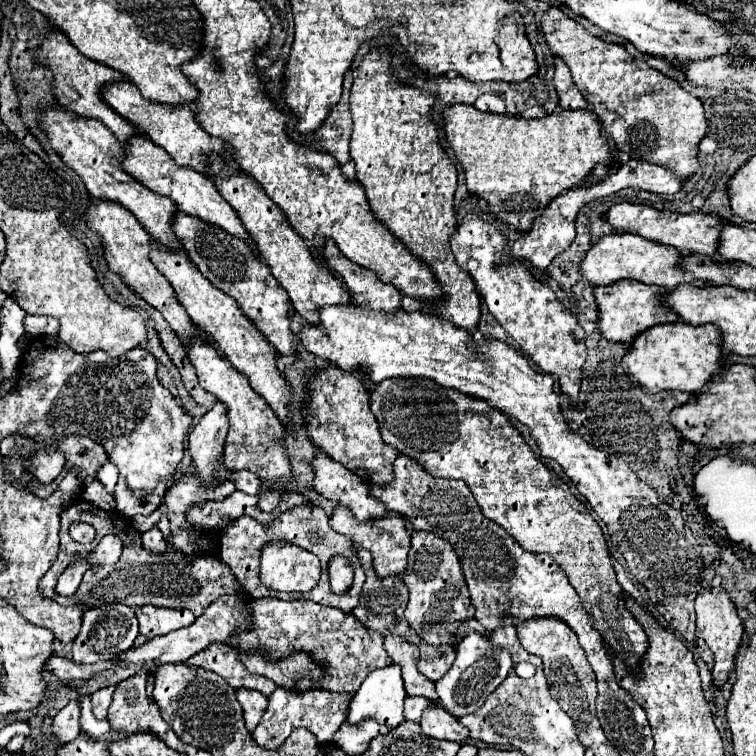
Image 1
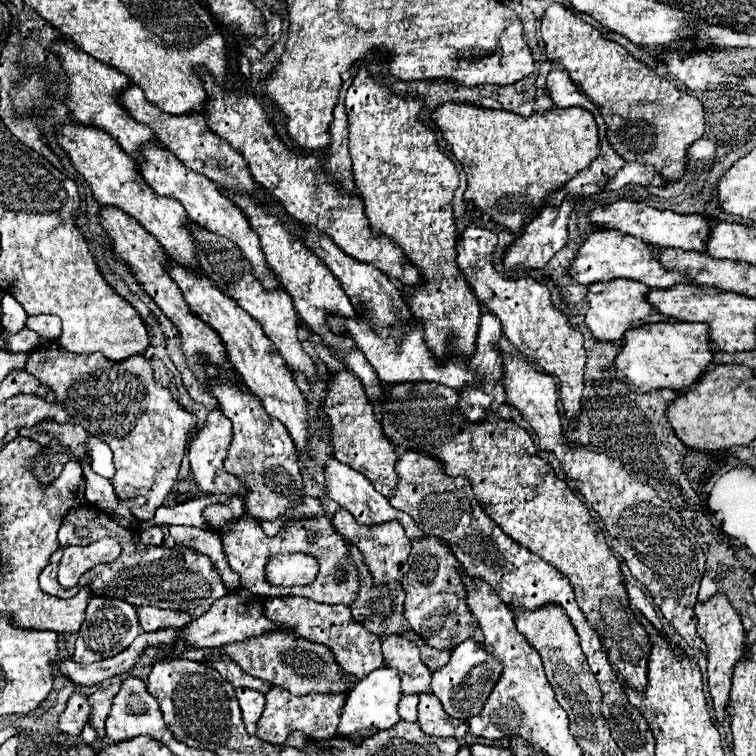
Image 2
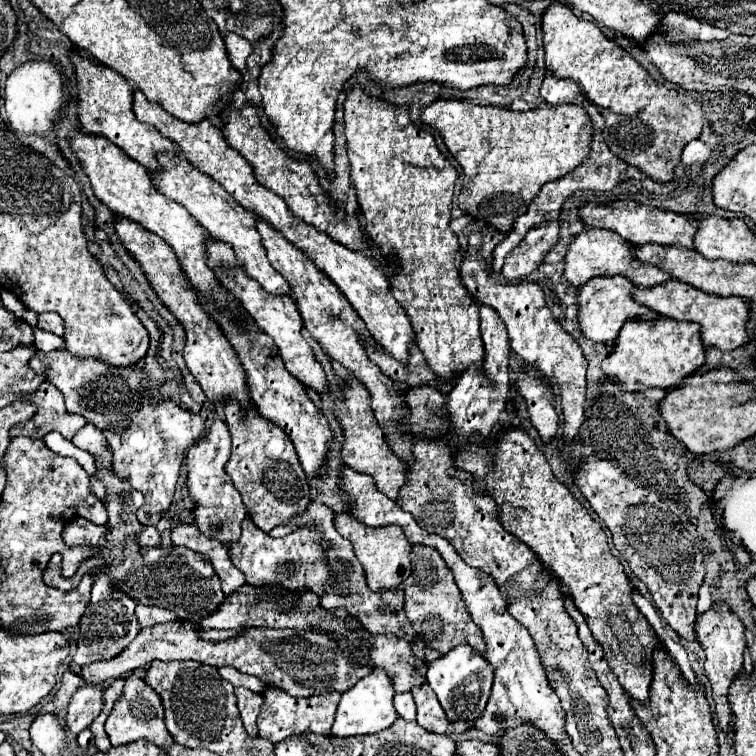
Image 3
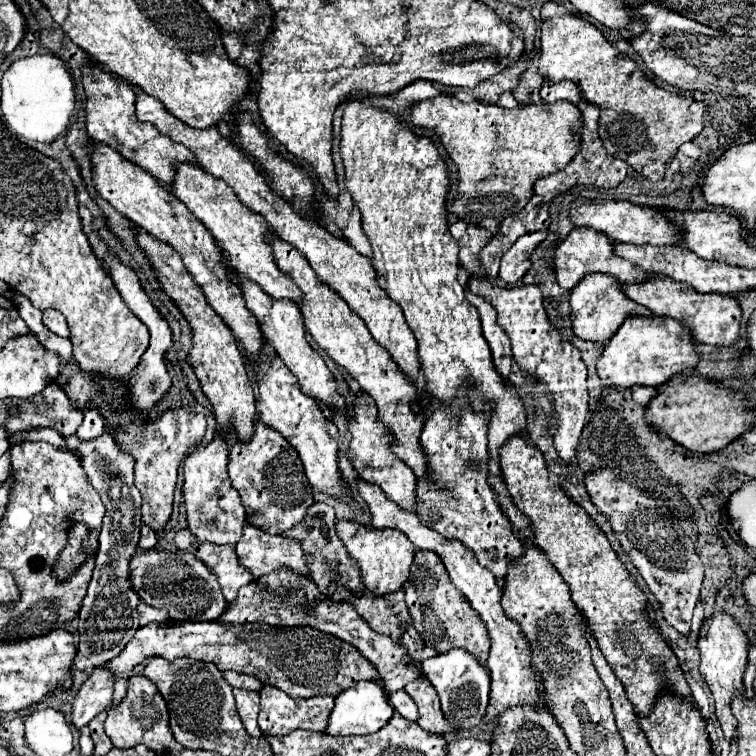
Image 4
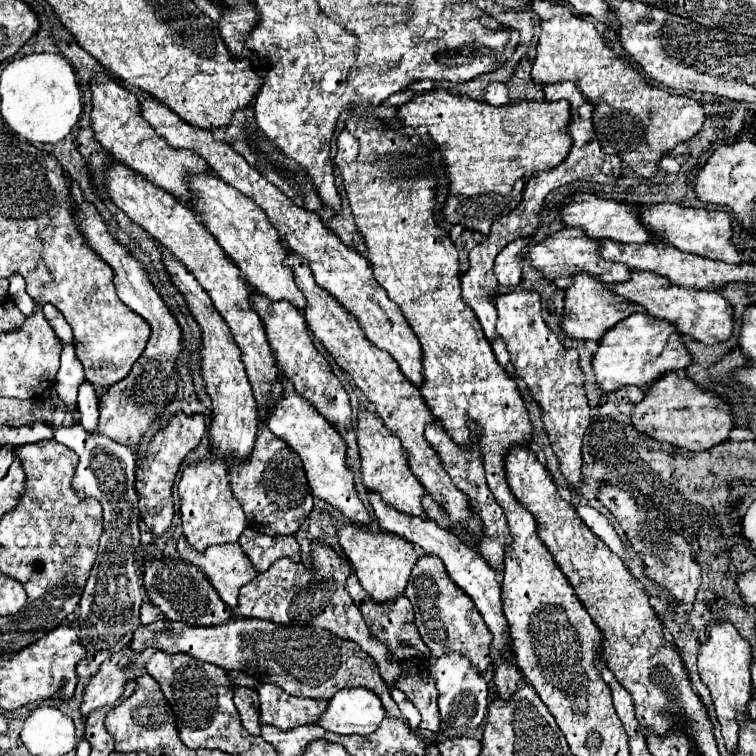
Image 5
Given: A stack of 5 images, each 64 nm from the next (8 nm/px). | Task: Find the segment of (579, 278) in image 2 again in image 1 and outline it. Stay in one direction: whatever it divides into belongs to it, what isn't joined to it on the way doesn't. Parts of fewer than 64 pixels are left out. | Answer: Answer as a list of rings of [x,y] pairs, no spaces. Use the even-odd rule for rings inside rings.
[[[608,234],[598,238],[586,252],[584,260],[580,262],[580,276],[588,278],[588,282],[604,286],[612,284],[622,278],[638,280],[642,284],[656,284],[660,288],[672,290],[678,284],[696,284],[696,286],[706,286],[704,282],[698,282],[692,274],[684,274],[684,270],[678,268],[680,262],[680,252],[672,246],[662,246],[656,242],[648,242],[642,236],[636,234]]]

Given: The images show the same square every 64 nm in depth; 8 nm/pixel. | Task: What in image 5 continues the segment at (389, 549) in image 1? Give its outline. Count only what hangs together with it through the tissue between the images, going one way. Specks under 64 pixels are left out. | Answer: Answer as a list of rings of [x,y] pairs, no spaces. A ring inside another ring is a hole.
[[[348,524],[338,530],[338,542],[352,562],[362,588],[372,600],[376,600],[376,604],[394,604],[396,598],[404,594],[410,572],[418,560],[418,552],[412,544],[408,544],[408,540],[394,534],[372,534],[370,530],[364,530],[356,524]]]

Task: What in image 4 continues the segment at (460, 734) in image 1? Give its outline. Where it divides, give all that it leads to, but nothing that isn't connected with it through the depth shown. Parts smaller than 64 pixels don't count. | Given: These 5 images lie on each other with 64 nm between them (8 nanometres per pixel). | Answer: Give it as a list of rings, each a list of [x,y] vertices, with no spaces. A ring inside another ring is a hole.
[[[418,676],[416,680],[412,680],[410,684],[404,686],[404,692],[416,702],[420,718],[418,718],[418,726],[422,730],[434,732],[434,734],[444,734],[444,732],[452,732],[454,728],[450,728],[442,716],[440,710],[440,702],[438,702],[438,694],[432,688],[432,684],[428,682],[426,676]]]

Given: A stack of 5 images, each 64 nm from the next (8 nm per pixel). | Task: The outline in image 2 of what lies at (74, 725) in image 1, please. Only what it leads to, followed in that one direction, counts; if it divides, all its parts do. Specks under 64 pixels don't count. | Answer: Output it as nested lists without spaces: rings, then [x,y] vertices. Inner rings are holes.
[[[80,692],[72,694],[66,710],[60,716],[60,730],[68,736],[78,736],[86,726],[86,722],[90,720],[90,712],[92,712],[92,706],[88,702],[88,696]]]

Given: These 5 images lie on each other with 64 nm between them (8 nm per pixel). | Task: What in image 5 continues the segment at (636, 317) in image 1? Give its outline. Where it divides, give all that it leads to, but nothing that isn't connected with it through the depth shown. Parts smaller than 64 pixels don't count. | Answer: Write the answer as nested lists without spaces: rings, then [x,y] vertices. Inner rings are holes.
[[[574,274],[570,278],[570,286],[564,290],[564,318],[562,318],[562,332],[576,340],[600,340],[602,332],[618,324],[618,320],[634,314],[644,312],[640,304],[628,302],[620,296],[616,296],[610,286],[594,280],[586,274]]]

